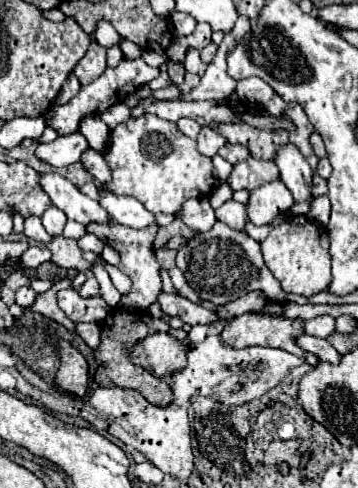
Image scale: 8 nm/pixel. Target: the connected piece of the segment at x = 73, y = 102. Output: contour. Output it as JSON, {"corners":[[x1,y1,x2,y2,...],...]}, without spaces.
{"corners":[[123,58,119,62,117,68,107,68,97,80,93,80,91,84,87,86,81,86,81,90,77,92,77,96,73,96,67,104,55,104,47,116,45,116,45,122,47,126,51,126,59,136,67,136,67,134,73,134,77,132,77,126,81,122,81,118,89,116,89,114,101,114,105,112,109,106,117,104,117,102,123,102,129,94,133,94,139,86,151,82,153,78,159,76,159,68,151,68,143,62,143,58,135,58,135,60,129,60,129,58]]}

